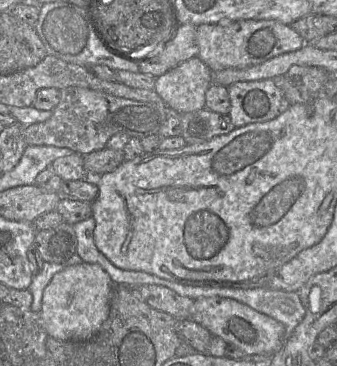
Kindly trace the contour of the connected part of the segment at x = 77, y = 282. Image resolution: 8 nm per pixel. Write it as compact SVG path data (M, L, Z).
M80 263L66 266L56 273L42 296L40 316L49 337L61 341L86 341L101 328L109 315L114 284L98 264Z

